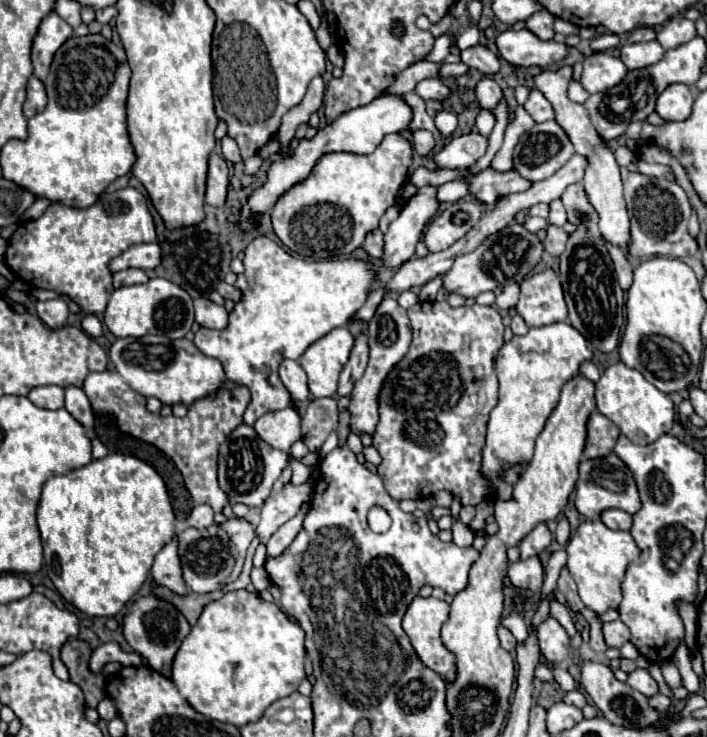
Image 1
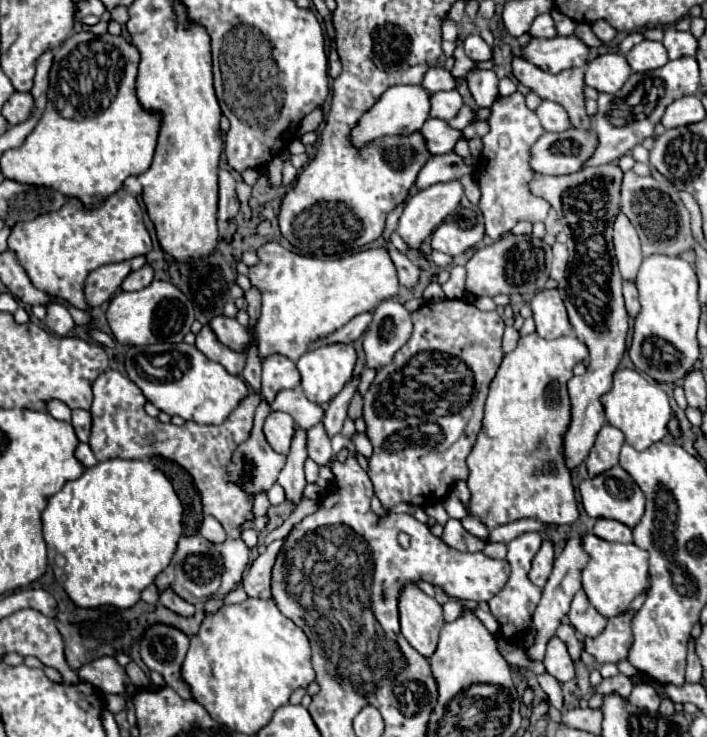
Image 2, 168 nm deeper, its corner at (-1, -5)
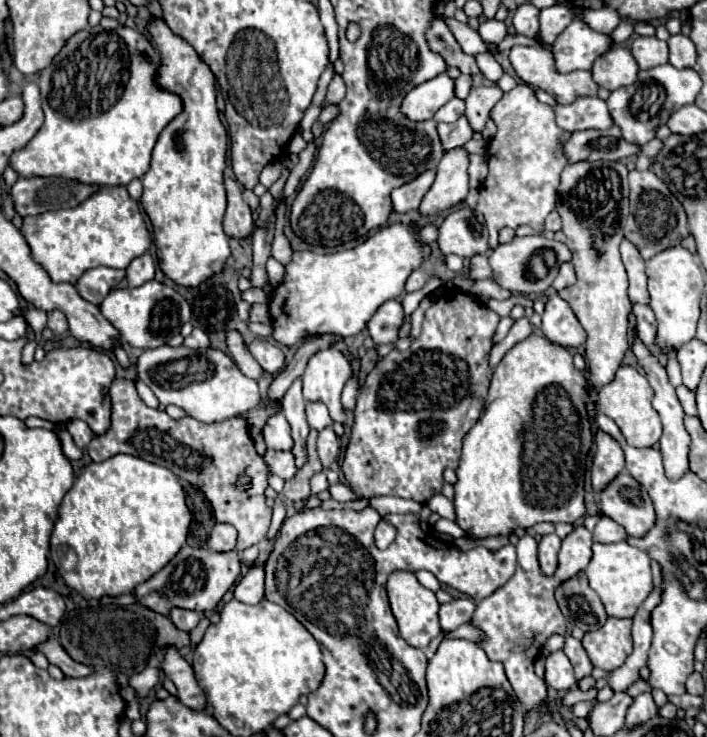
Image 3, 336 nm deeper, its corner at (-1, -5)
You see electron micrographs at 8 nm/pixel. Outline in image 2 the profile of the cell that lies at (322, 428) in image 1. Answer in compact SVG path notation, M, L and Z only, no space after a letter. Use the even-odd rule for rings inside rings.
M323 423L311 427L307 431L309 439L307 439L307 447L309 447L309 457L317 463L317 465L329 465L333 459L333 449L331 449L331 441L325 435Z

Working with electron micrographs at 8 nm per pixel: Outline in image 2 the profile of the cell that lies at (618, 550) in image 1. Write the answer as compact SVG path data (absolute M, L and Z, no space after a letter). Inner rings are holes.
M593 533L583 537L583 547L589 553L589 563L583 569L583 589L591 601L591 605L597 607L597 611L603 617L615 617L621 615L623 611L627 611L627 607L631 605L631 601L649 585L649 553L639 549L633 543L609 543L603 541L599 537L595 537Z

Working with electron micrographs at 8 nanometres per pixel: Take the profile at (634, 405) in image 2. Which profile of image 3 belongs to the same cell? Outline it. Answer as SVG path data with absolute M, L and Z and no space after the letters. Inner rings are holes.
M621 365L615 379L605 385L597 395L597 409L611 417L621 429L625 441L633 447L653 447L661 437L661 419L659 413L651 405L653 389L645 375L641 375L635 367Z

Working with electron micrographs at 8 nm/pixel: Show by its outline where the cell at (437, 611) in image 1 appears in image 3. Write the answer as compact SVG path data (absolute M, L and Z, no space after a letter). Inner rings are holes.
M397 571L389 577L387 581L387 593L389 593L389 603L393 609L393 615L397 619L399 625L399 633L401 637L417 649L427 649L431 639L441 635L441 627L439 627L439 601L435 597L435 593L431 593L429 589L425 589L413 573L407 571Z

